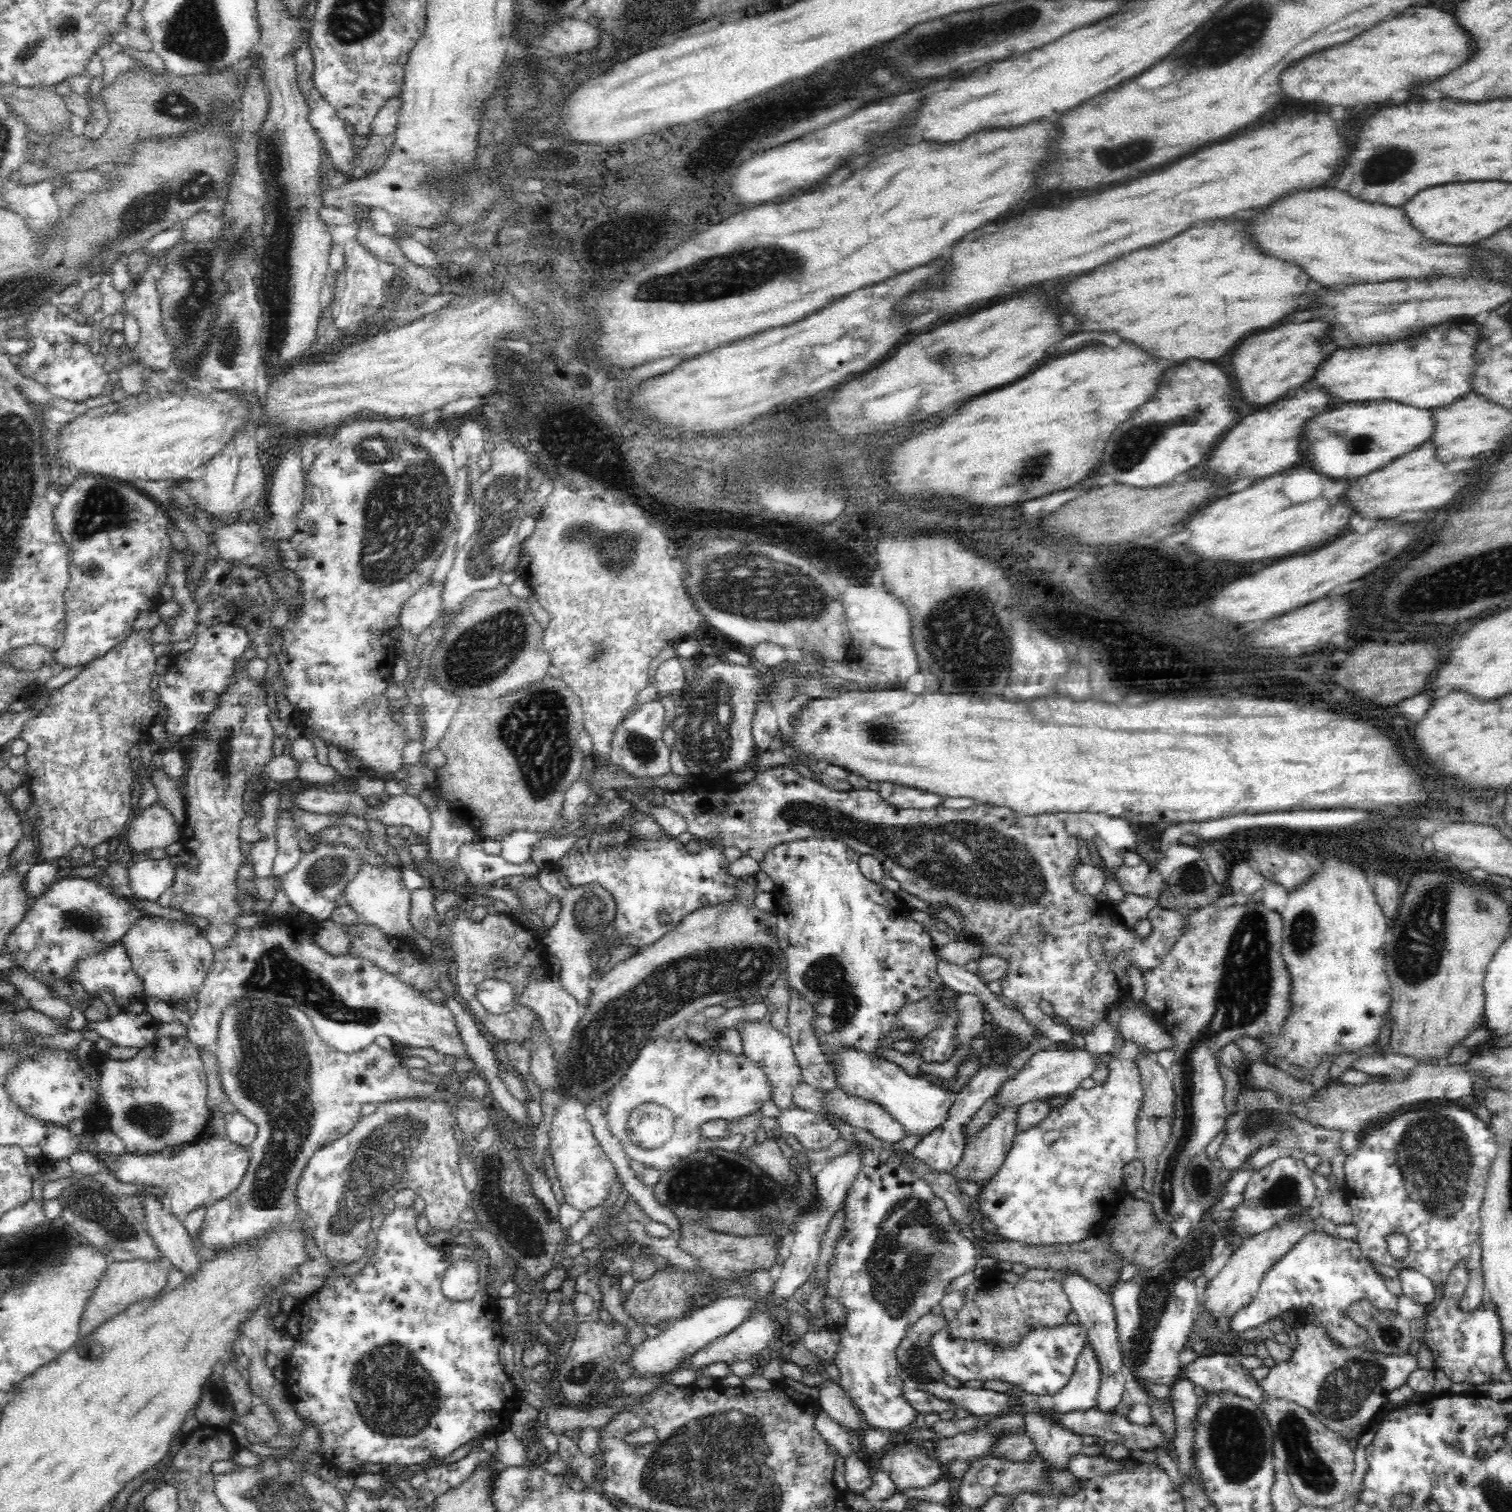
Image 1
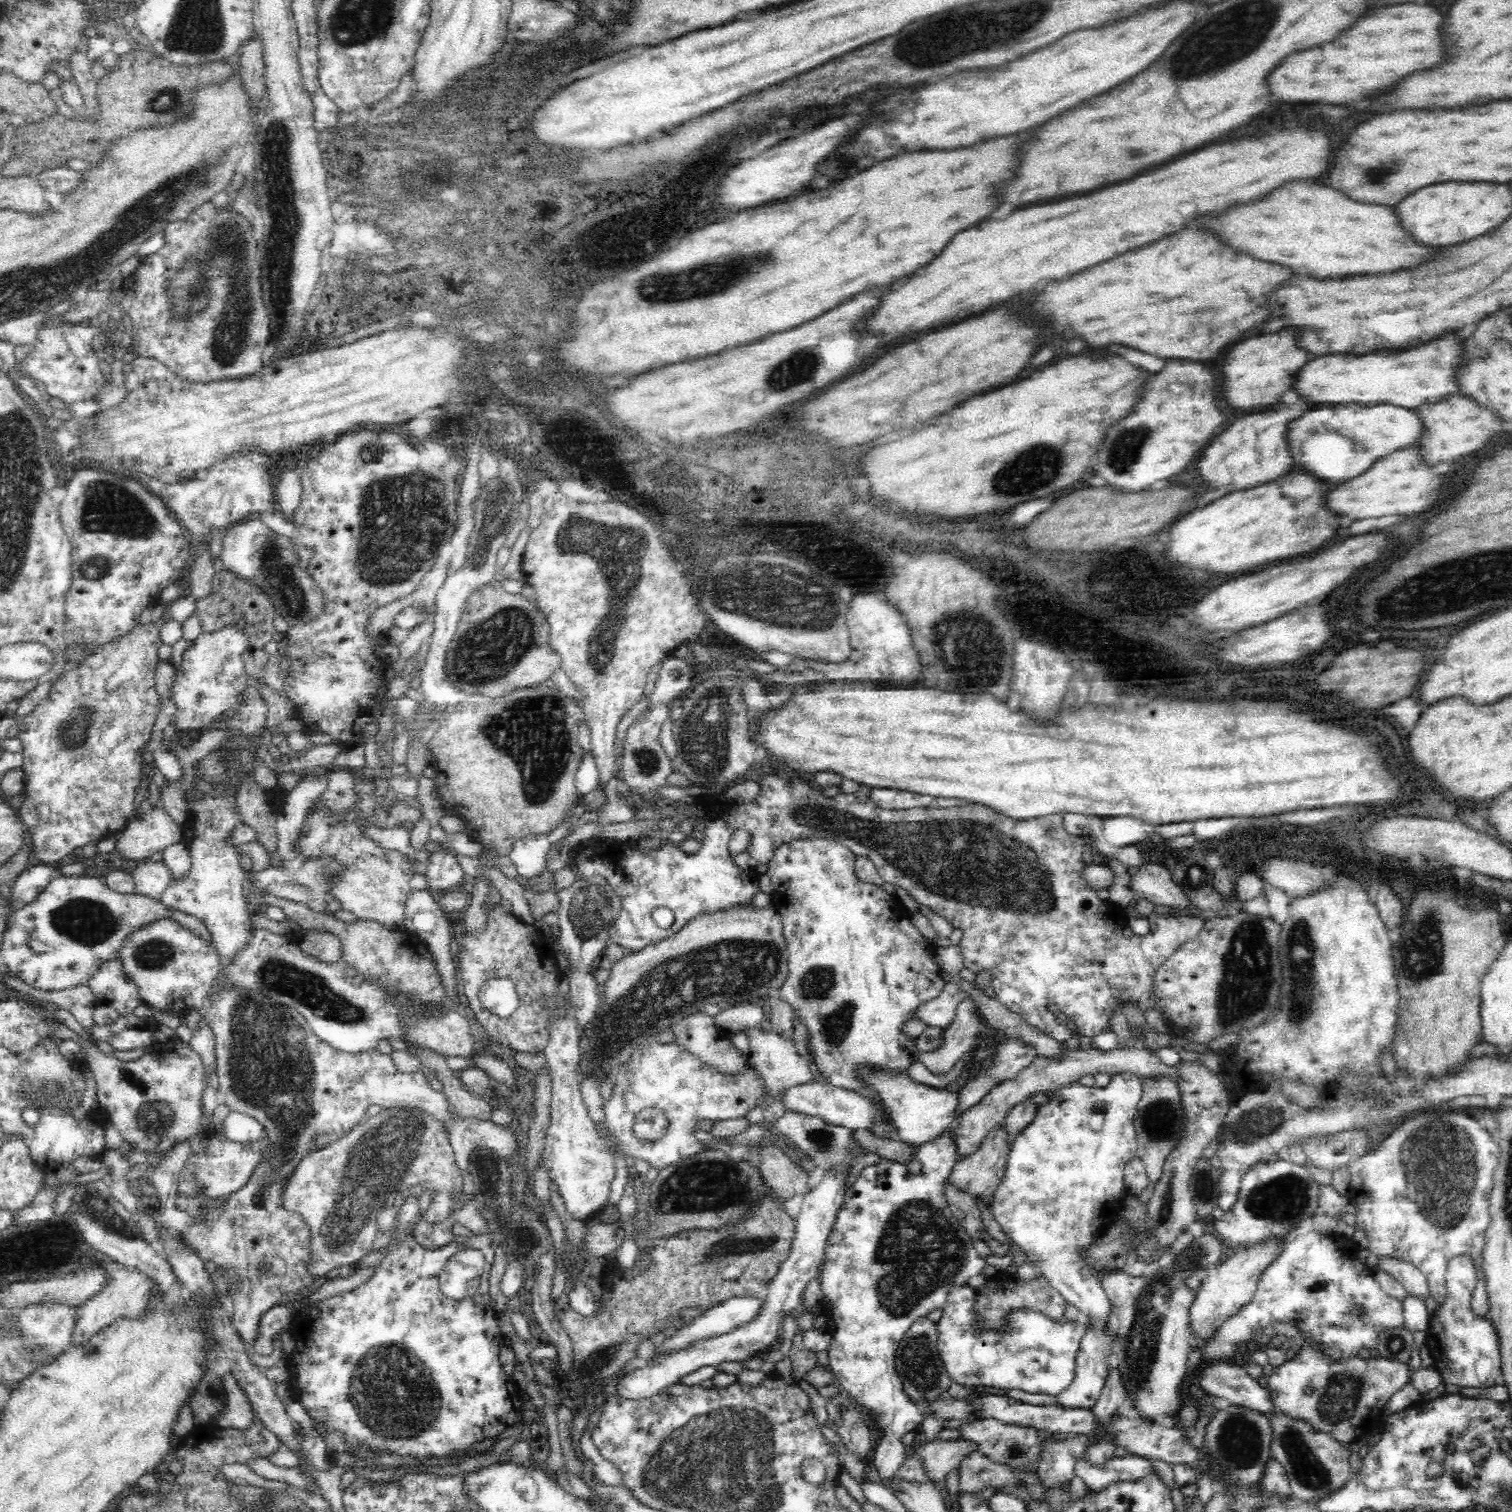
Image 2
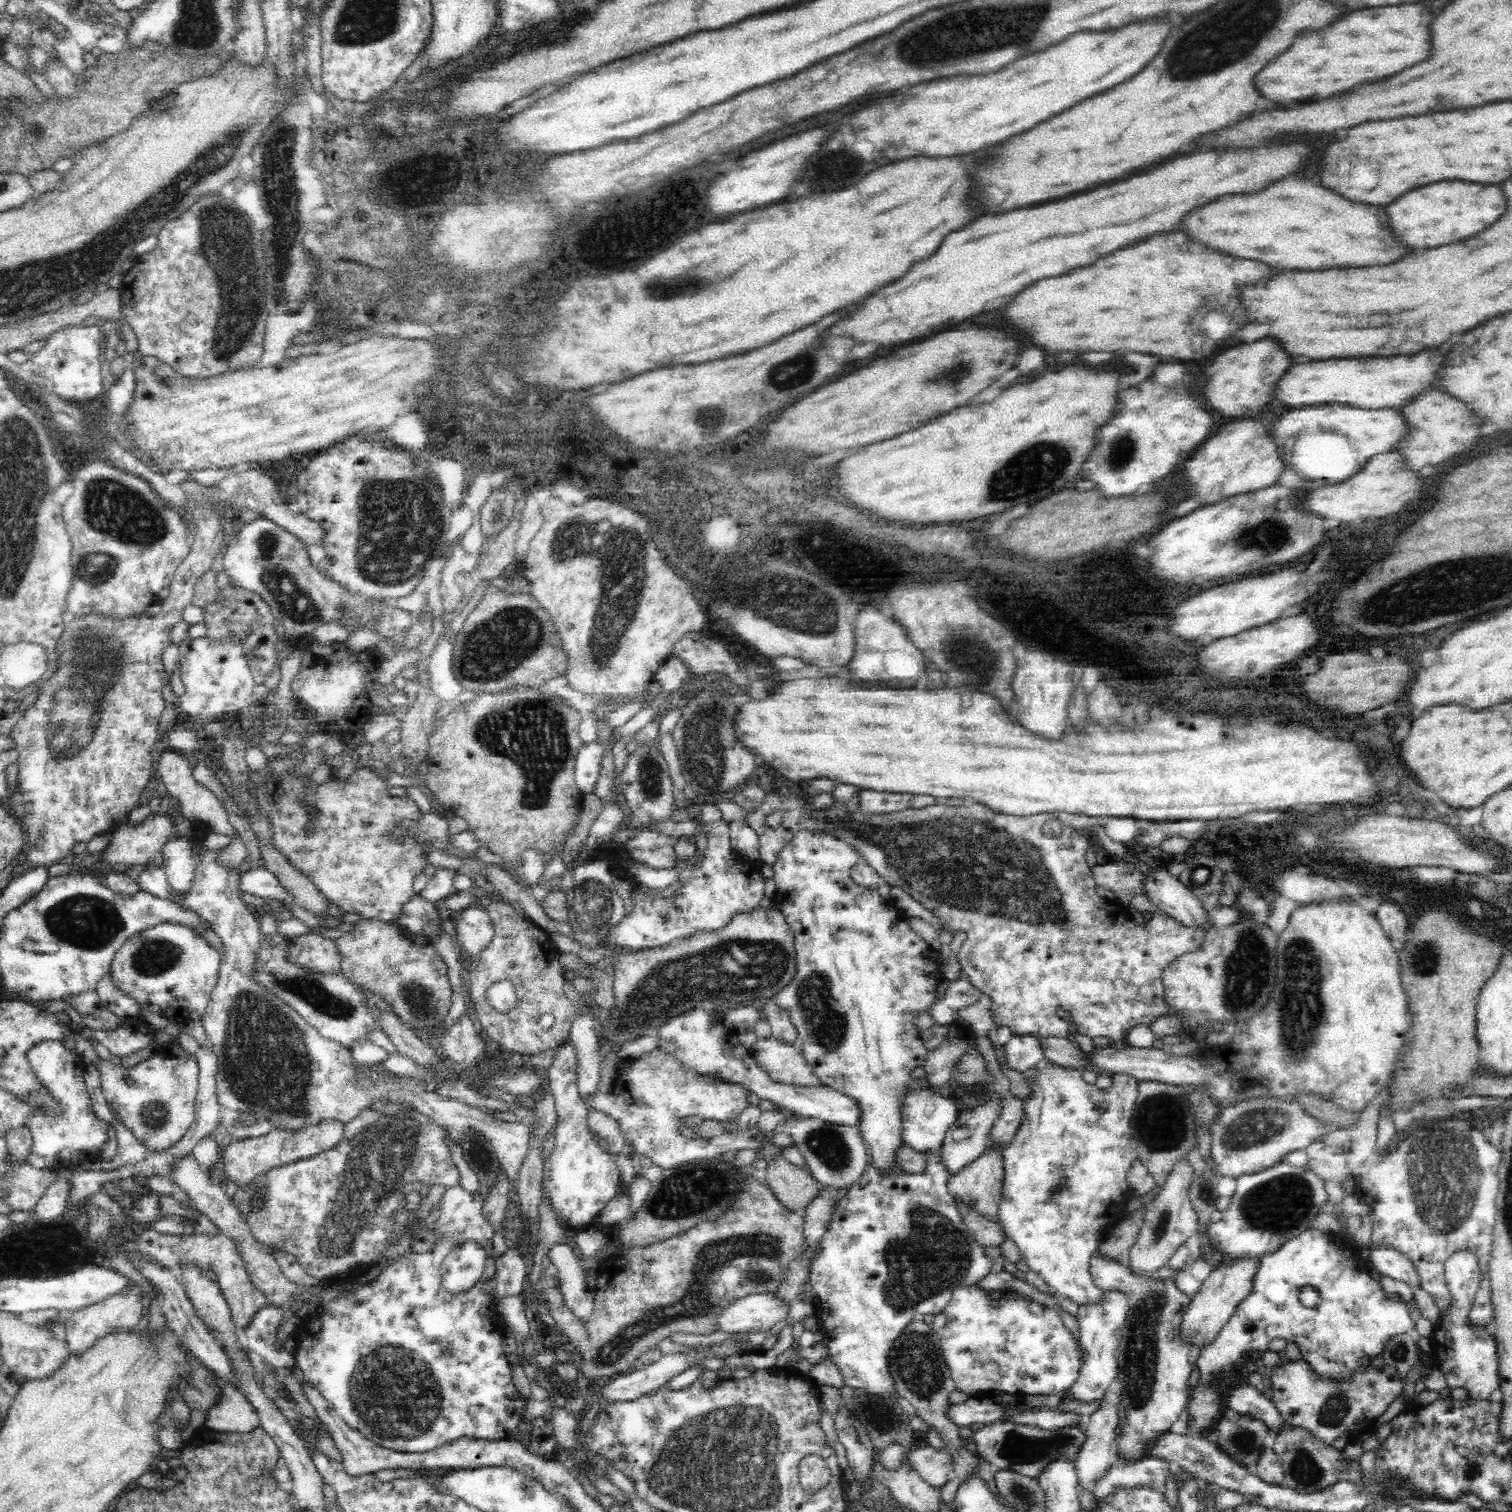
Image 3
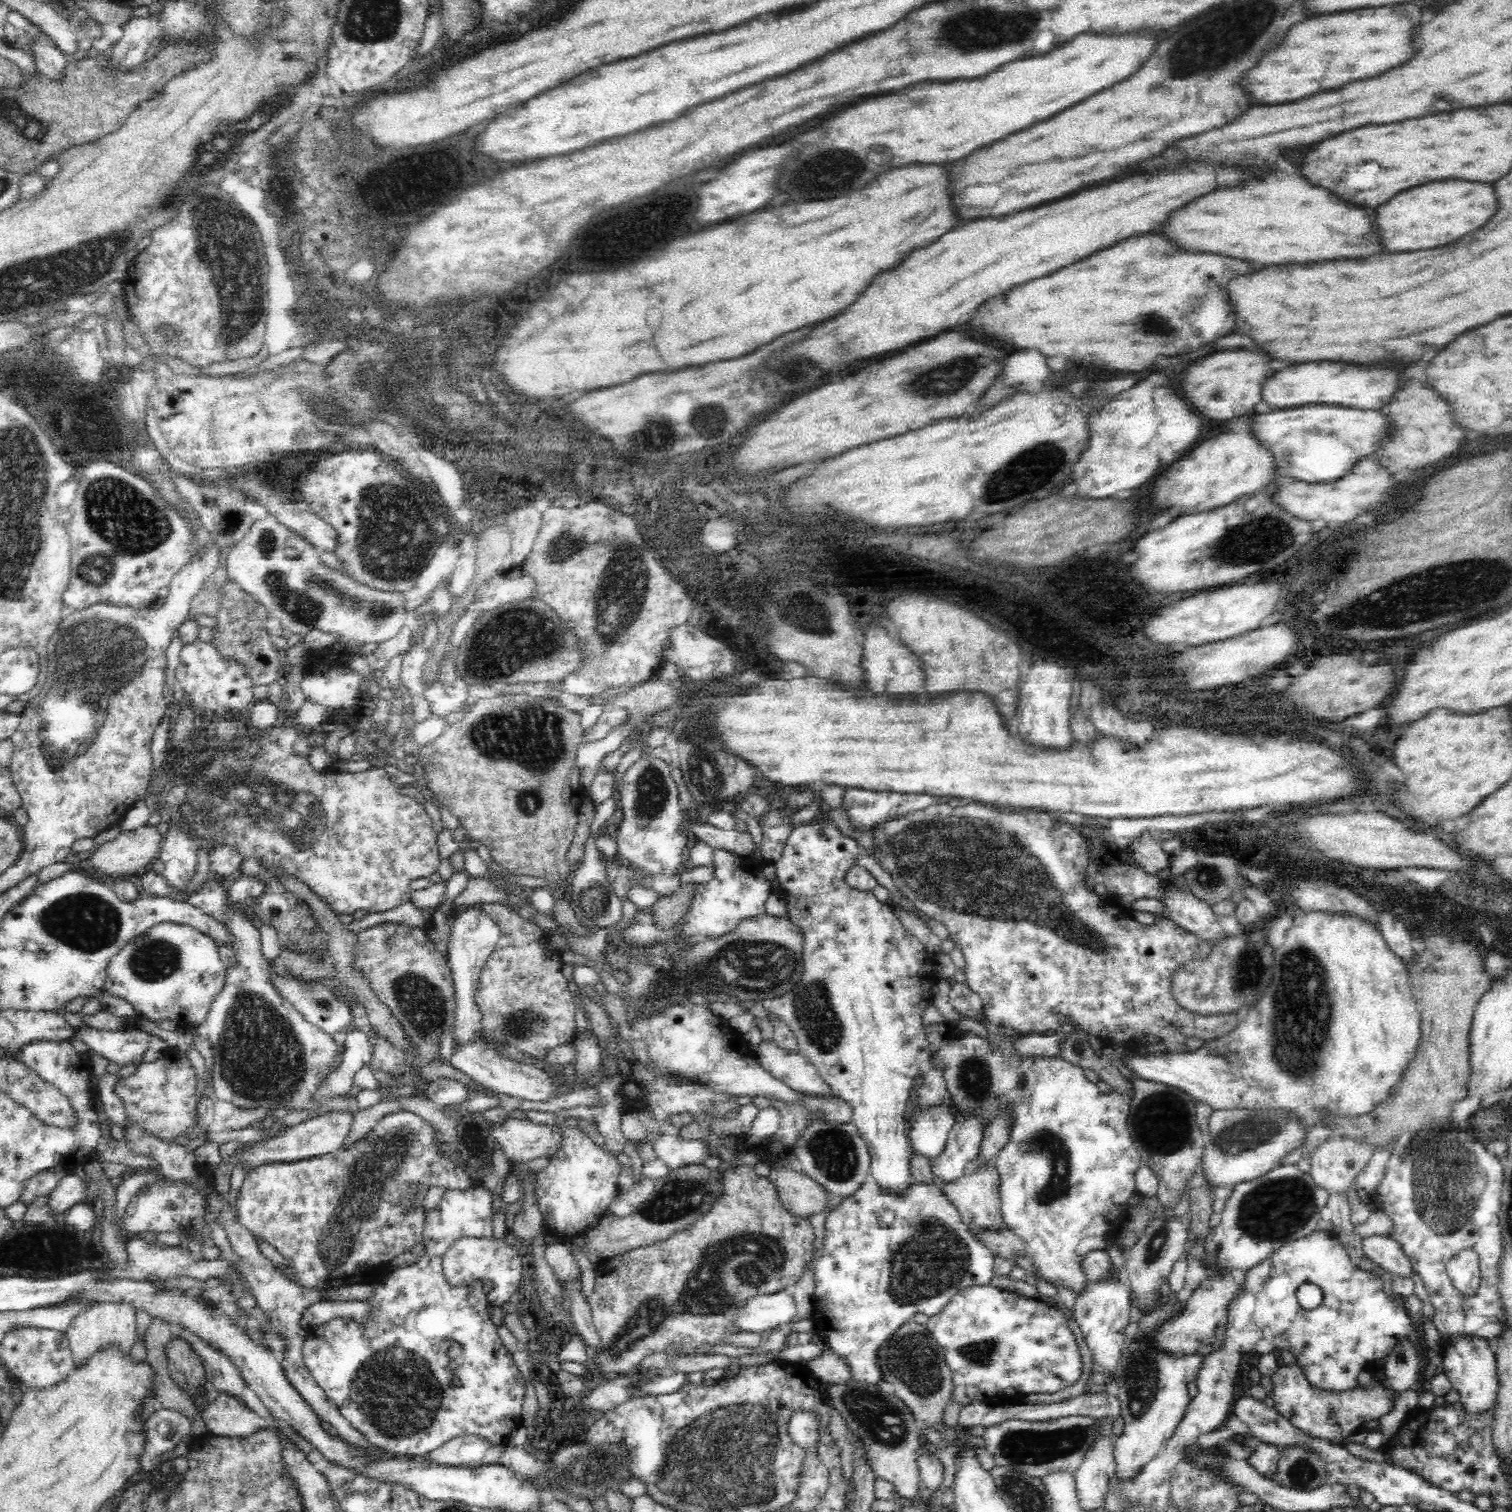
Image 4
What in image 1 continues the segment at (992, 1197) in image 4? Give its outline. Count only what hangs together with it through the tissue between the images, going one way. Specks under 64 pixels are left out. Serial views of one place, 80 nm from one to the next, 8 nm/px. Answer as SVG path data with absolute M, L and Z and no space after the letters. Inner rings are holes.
M1007 1106L996 1109L995 1116L977 1133L966 1138L965 1150L960 1163L953 1169L952 1176L958 1181L967 1181L978 1186L986 1186L1002 1168L1006 1154L1011 1150L1017 1132L1017 1107Z

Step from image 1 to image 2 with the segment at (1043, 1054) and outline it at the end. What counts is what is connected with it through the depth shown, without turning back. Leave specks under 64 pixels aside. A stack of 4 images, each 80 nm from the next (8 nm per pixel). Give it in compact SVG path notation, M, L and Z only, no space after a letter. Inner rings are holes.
M1130 1044L1126 1047L1116 1047L1112 1050L1079 1048L1076 1051L1066 1051L1061 1059L1050 1059L1050 1057L1038 1054L1030 1065L1028 1065L1025 1069L1022 1069L1022 1072L1018 1073L1018 1076L1015 1076L1013 1079L1005 1080L998 1086L992 1086L990 1092L988 1092L986 1096L983 1096L982 1100L980 1100L978 1104L974 1104L972 1108L968 1108L968 1110L964 1110L962 1114L956 1115L956 1118L952 1121L952 1124L950 1124L948 1129L948 1131L950 1131L950 1139L954 1140L954 1145L957 1146L957 1160L955 1161L955 1164L958 1164L958 1161L964 1160L967 1156L972 1156L972 1154L978 1152L981 1142L985 1139L985 1136L988 1134L990 1128L994 1128L994 1126L998 1125L1000 1121L1004 1120L1004 1116L1008 1114L1008 1111L1012 1108L1012 1106L1016 1106L1016 1104L1020 1102L1026 1101L1026 1096L1028 1096L1028 1094L1036 1094L1036 1092L1046 1093L1048 1090L1056 1090L1056 1088L1066 1086L1066 1084L1070 1084L1070 1082L1076 1082L1076 1080L1079 1081L1080 1077L1085 1074L1095 1075L1098 1073L1106 1073L1112 1076L1114 1073L1122 1073L1126 1071L1134 1073L1134 1075L1142 1079L1146 1077L1166 1077L1166 1079L1177 1082L1178 1065L1179 1063L1172 1066L1167 1065L1161 1061L1156 1051L1148 1050L1146 1047L1142 1046L1132 1046Z

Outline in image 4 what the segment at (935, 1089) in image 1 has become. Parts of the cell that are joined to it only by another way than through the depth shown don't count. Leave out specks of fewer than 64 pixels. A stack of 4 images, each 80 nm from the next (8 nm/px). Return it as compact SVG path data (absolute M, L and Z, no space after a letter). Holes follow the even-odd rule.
M940 1105L914 1111L908 1117L908 1137L913 1151L929 1160L940 1156L946 1150L949 1132L955 1123L952 1106Z

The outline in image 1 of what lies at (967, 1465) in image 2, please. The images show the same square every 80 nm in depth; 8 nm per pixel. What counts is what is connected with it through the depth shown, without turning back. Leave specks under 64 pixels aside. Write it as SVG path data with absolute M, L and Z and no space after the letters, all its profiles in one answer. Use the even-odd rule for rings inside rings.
M1035 1455L1025 1461L1010 1462L994 1456L978 1456L977 1459L968 1461L968 1468L961 1478L958 1496L960 1500L970 1506L978 1508L994 1495L1017 1495L1018 1493L1034 1493L1036 1495L1055 1495L1056 1497L1073 1496L1078 1491L1080 1480L1068 1471L1054 1471L1046 1467L1042 1459Z

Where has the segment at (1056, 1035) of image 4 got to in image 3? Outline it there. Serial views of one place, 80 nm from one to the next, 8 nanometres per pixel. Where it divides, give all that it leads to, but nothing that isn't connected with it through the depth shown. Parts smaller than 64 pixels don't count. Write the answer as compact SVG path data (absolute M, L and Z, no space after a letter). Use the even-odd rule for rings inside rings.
M1012 1035L1004 1045L1006 1064L1021 1073L1036 1068L1045 1058L1039 1040L1037 1035Z

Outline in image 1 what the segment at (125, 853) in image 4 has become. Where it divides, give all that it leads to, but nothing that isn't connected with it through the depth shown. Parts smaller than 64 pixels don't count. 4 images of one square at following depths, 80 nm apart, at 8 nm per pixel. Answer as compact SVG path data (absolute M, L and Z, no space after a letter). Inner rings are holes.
M154 804L146 810L140 810L132 822L128 822L125 834L126 846L134 854L151 852L154 848L163 848L178 842L181 838L181 828L176 825L172 814Z

